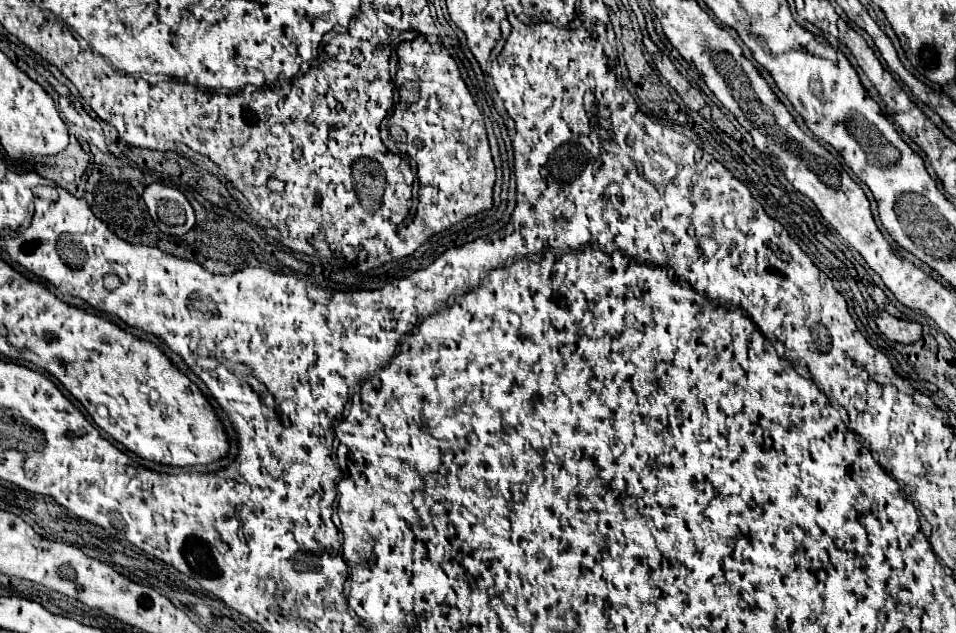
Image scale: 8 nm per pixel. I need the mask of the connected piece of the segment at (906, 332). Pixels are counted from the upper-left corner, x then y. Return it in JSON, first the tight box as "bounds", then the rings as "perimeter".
{"bounds":[877,310,921,344],"perimeter":[[[883,310],[877,312],[877,326],[889,340],[895,340],[901,344],[913,344],[921,338],[919,322],[907,322],[907,320],[895,318]]]}

